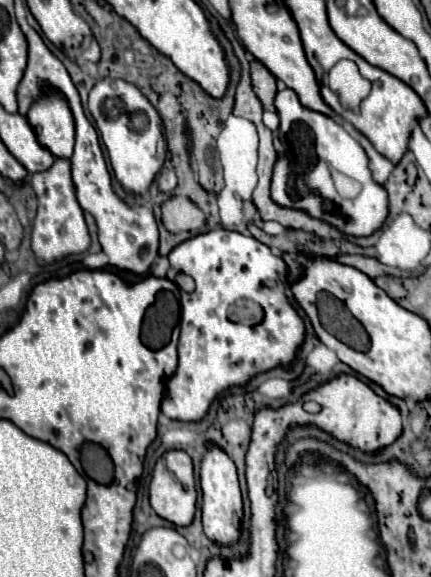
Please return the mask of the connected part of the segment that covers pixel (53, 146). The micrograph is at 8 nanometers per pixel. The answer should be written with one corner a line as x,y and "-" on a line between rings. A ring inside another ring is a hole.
59,92
41,96
31,110
27,120
37,134
37,140
55,158
69,158
75,144
75,126
71,110

